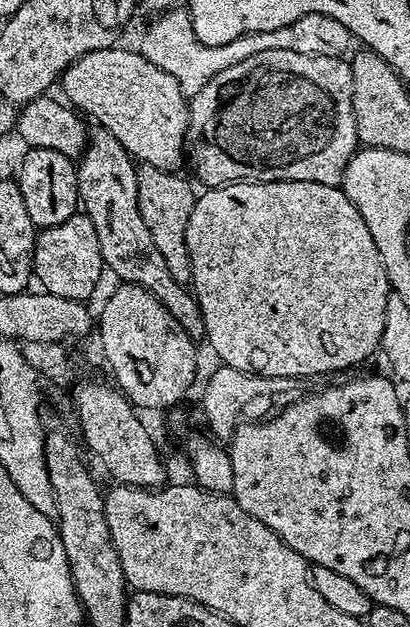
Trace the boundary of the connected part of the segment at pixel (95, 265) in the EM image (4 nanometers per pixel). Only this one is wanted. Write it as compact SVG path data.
M84 215L69 217L59 225L45 226L34 239L34 272L41 288L52 295L90 299L98 280L104 274L100 239L96 235L96 227L92 227L92 219Z

